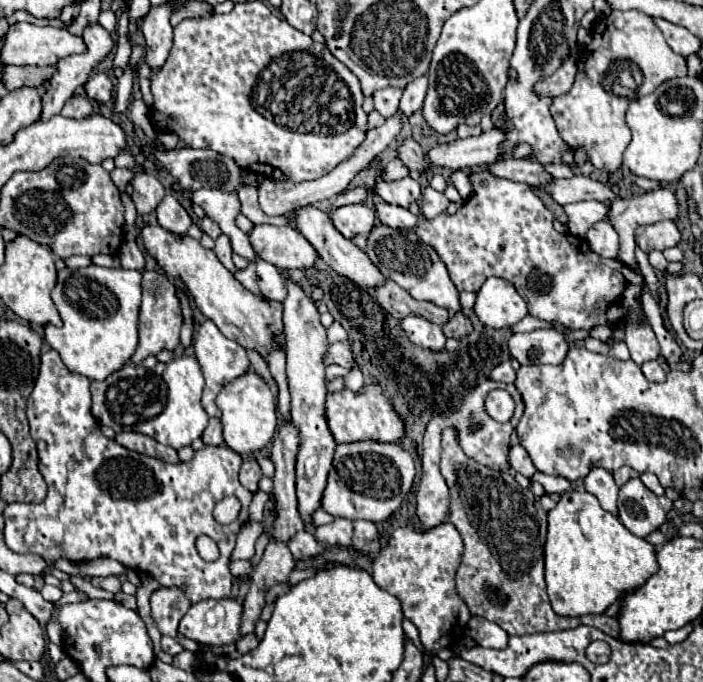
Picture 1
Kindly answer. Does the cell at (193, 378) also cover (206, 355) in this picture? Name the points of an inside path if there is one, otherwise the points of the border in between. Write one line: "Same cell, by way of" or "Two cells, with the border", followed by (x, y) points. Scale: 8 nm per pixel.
Two cells, with the border (192, 354), (199, 361), (205, 378), (201, 405), (210, 418)

